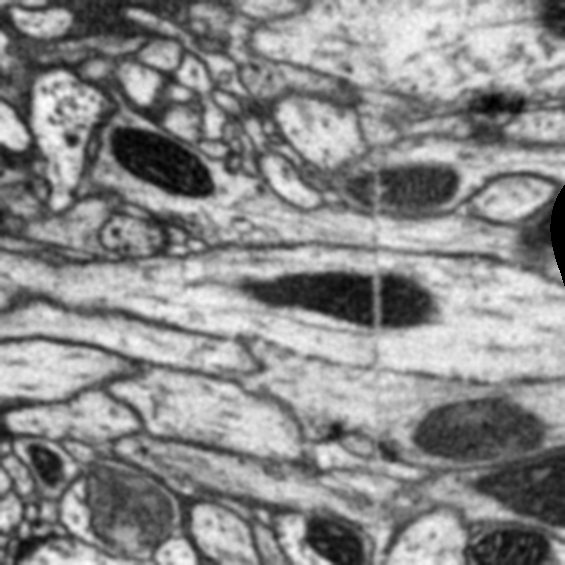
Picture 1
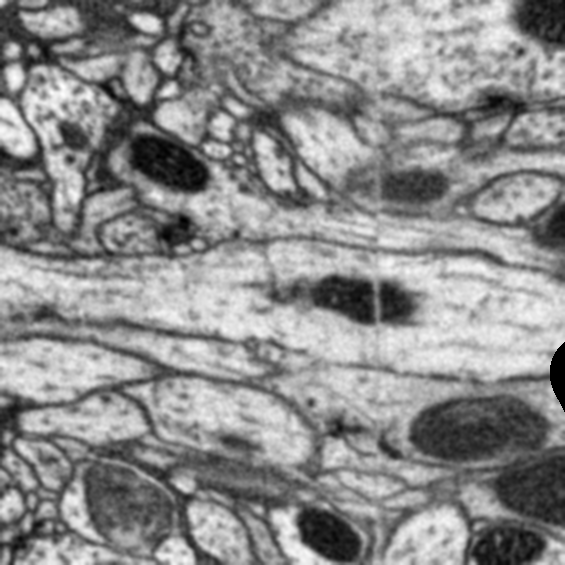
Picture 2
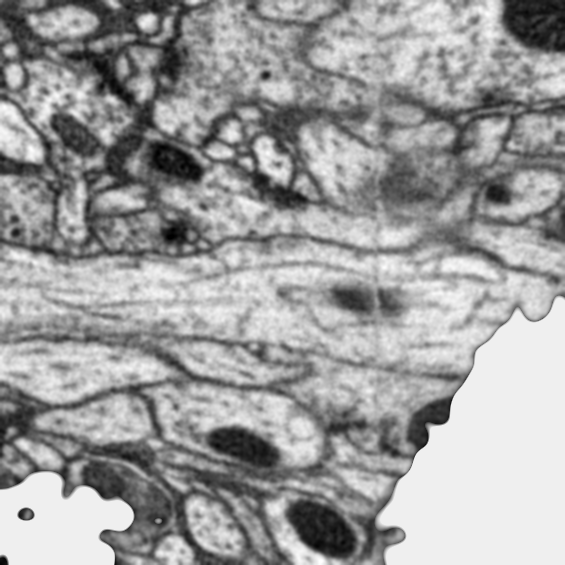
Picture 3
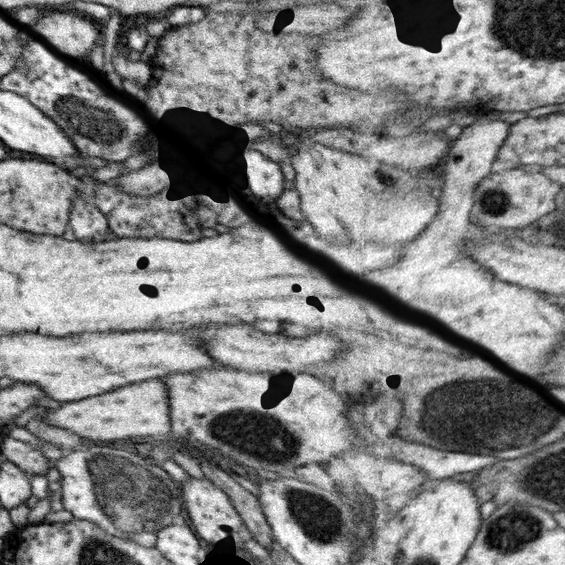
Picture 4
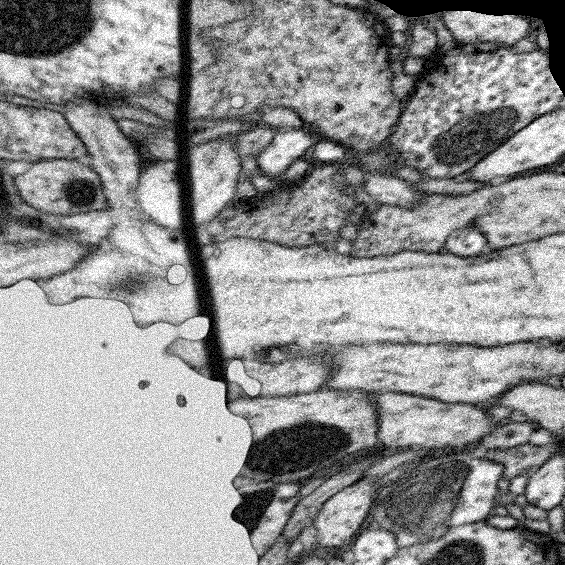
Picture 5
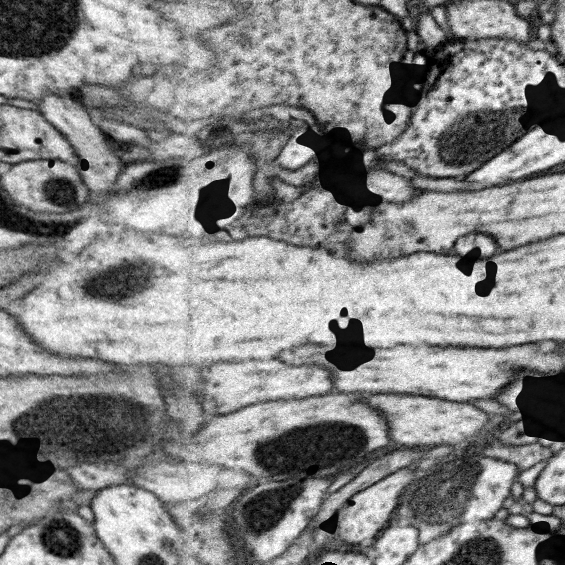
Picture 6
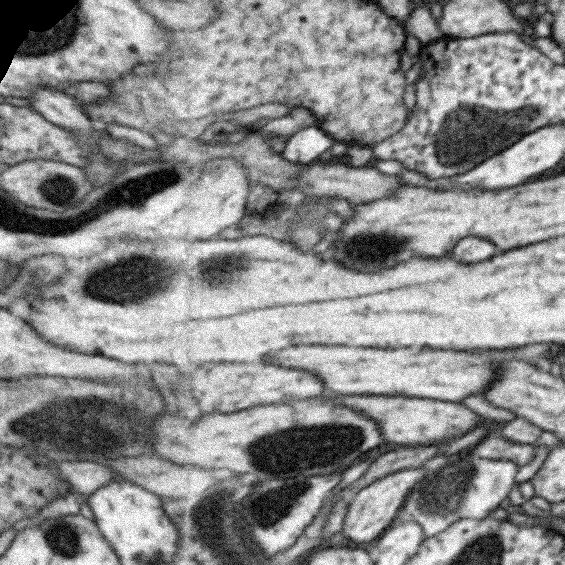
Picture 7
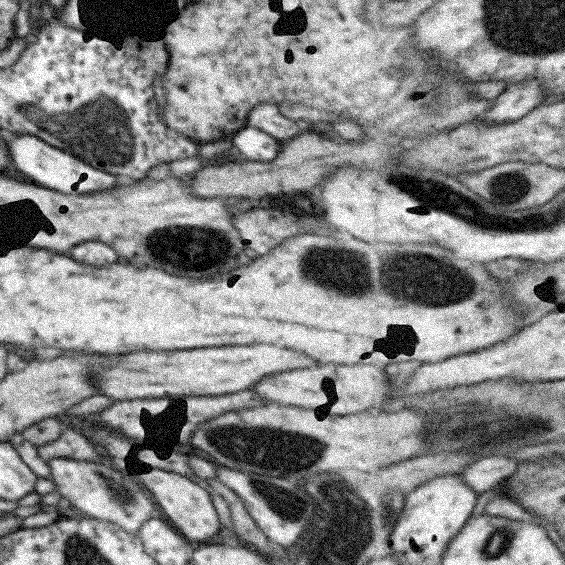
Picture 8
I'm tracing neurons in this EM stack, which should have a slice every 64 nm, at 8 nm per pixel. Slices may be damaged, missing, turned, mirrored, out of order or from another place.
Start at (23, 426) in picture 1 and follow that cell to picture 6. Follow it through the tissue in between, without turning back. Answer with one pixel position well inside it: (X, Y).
(411, 421)

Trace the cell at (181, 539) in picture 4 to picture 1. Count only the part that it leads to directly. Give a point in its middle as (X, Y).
(178, 556)

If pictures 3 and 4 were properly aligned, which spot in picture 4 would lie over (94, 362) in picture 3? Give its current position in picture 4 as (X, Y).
(99, 354)

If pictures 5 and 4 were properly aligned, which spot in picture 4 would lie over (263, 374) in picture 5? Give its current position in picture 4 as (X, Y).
(293, 350)

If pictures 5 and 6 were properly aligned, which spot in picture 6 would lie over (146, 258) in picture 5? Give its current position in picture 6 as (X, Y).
(126, 258)

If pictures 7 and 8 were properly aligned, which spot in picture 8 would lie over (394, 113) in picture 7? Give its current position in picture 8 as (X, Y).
(170, 113)

